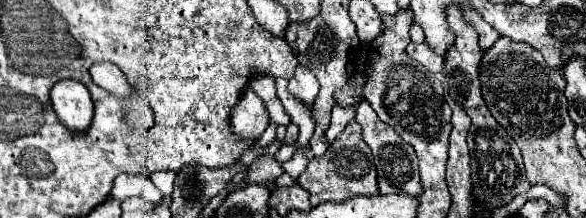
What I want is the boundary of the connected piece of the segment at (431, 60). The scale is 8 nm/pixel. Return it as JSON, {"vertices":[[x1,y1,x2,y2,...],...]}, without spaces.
{"vertices":[[410,42,408,48,406,48,406,52,414,60,418,60,422,66,426,66,426,70,430,70,432,74,438,74,444,68,444,58,438,52,434,52,426,42,422,42,422,44]]}

